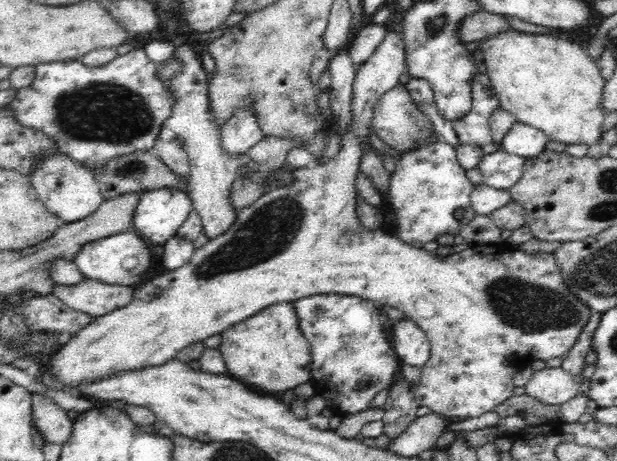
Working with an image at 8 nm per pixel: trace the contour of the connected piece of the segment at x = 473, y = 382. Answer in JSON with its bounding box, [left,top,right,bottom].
[36,18,591,419]

